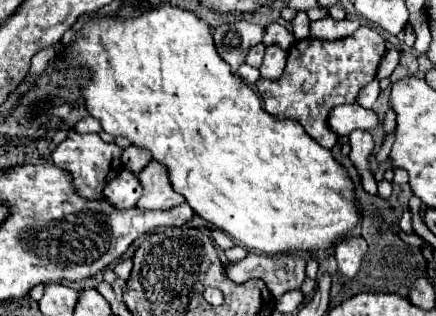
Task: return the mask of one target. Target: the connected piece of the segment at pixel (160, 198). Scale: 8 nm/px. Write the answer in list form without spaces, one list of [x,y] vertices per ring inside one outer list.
[[[150,162],[142,172],[138,172],[138,180],[142,184],[142,196],[136,208],[140,210],[170,210],[184,202],[184,198],[180,198],[180,194],[172,192],[172,186],[168,186],[164,166],[156,162]]]

